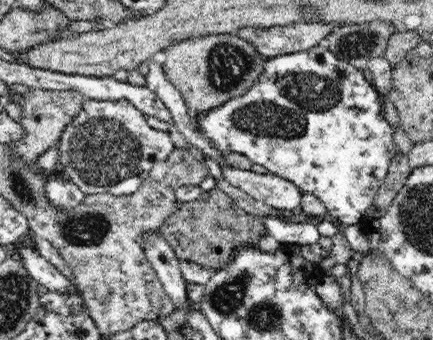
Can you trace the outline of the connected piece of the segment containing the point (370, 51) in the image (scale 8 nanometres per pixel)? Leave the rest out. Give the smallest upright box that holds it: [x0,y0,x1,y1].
[324,21,396,71]

